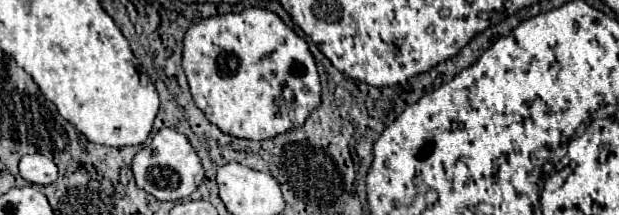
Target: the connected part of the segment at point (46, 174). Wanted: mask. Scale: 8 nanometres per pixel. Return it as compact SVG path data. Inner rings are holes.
M39 153L25 155L19 161L19 173L29 183L51 185L57 179L57 165Z

